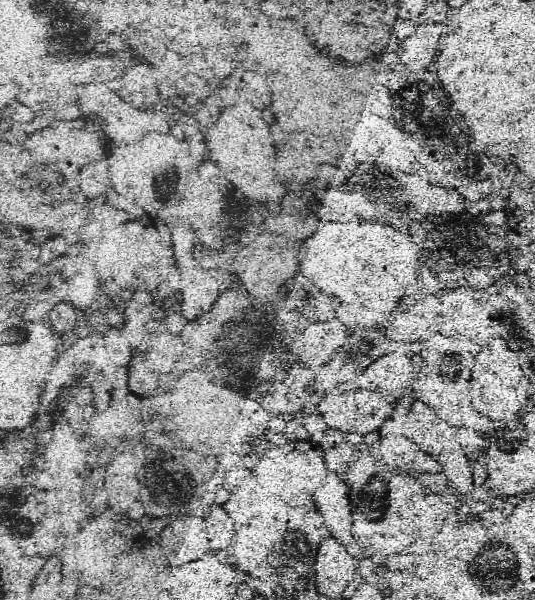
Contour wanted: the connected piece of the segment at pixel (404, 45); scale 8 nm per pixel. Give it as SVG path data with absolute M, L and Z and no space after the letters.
M425 24L419 26L409 38L399 42L399 58L411 72L426 68L435 56L438 42L445 35L446 24Z

